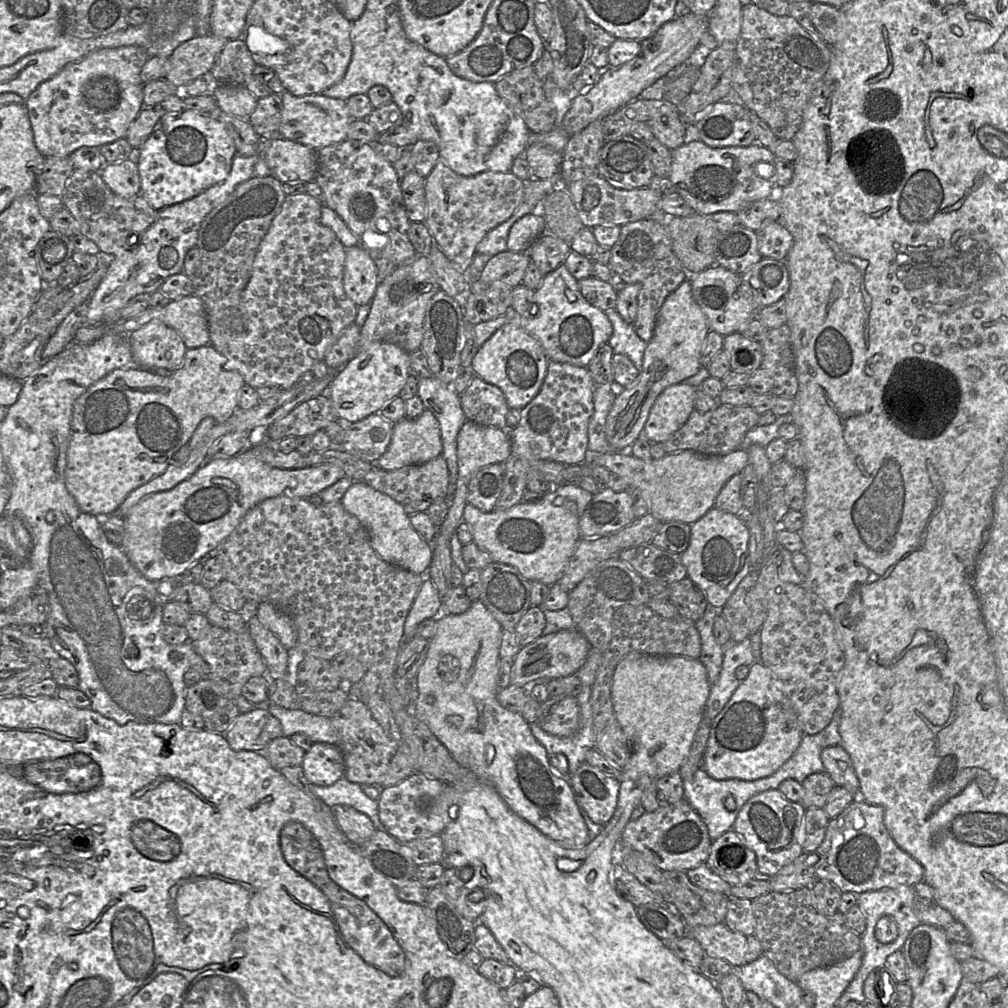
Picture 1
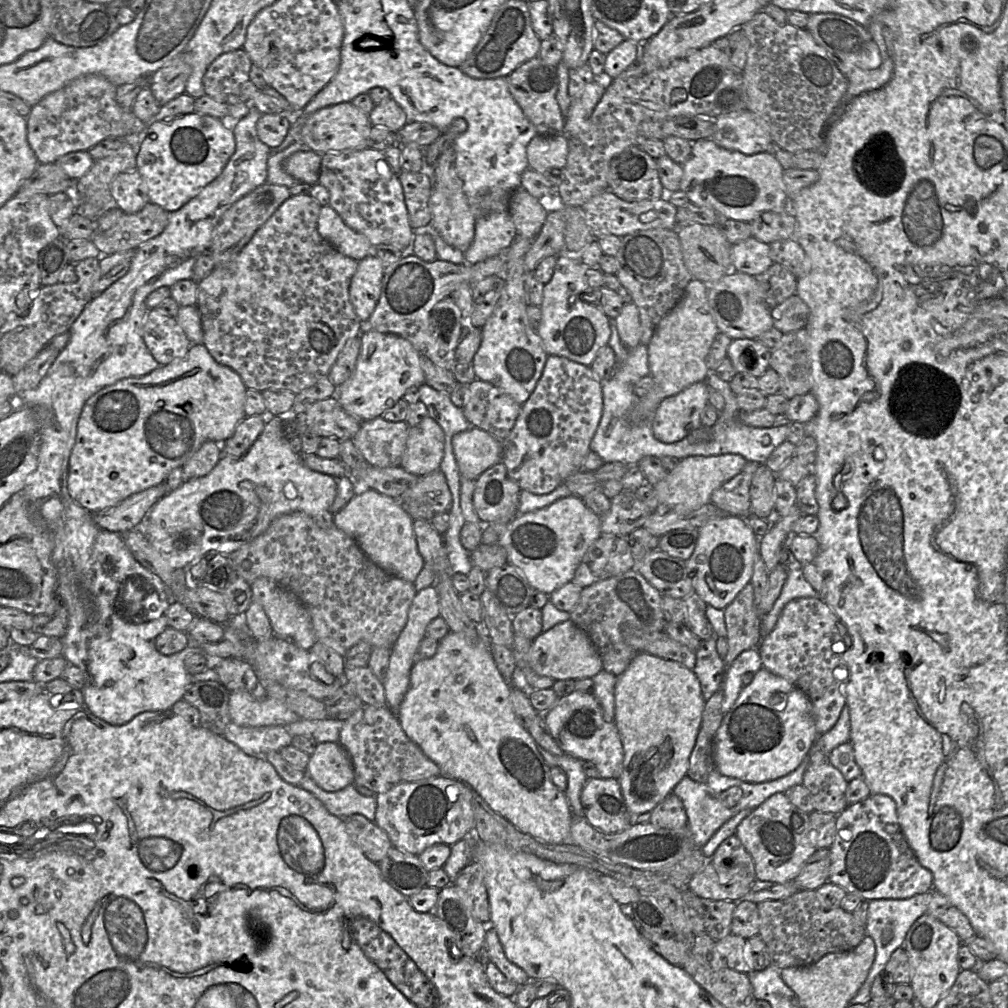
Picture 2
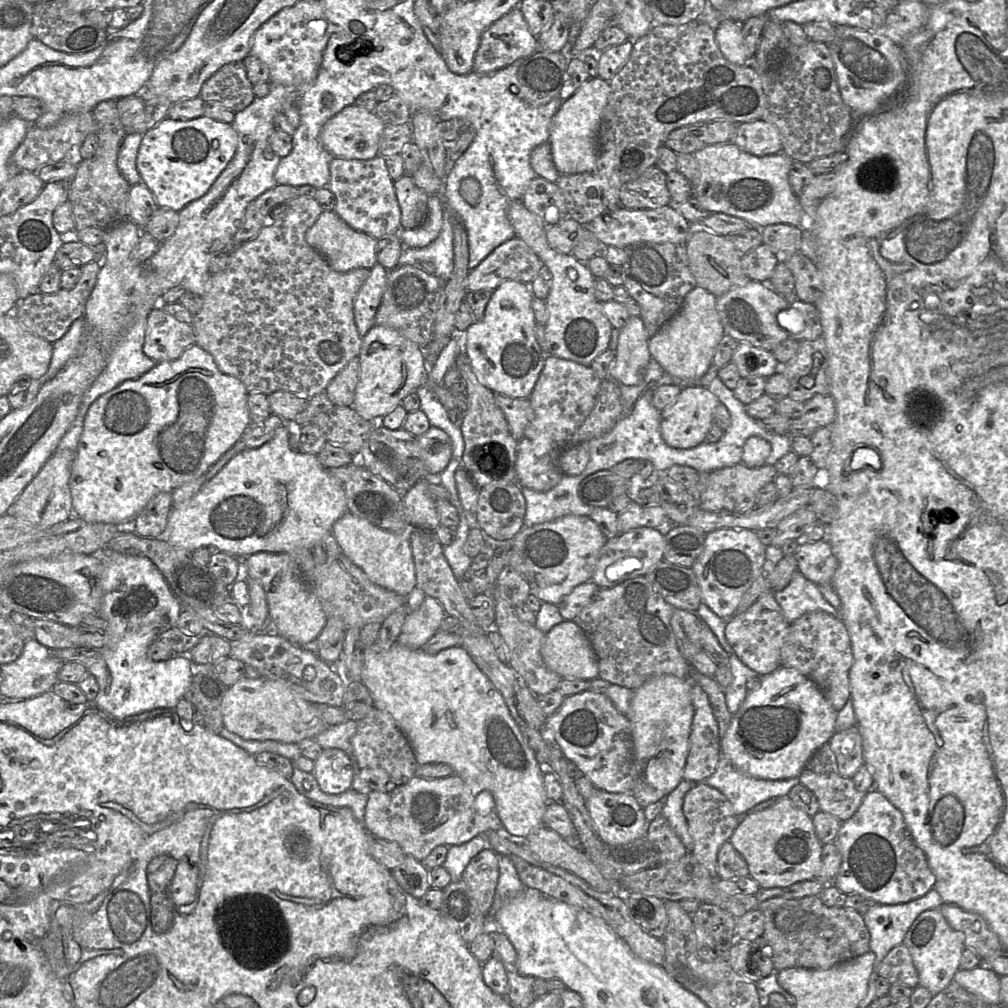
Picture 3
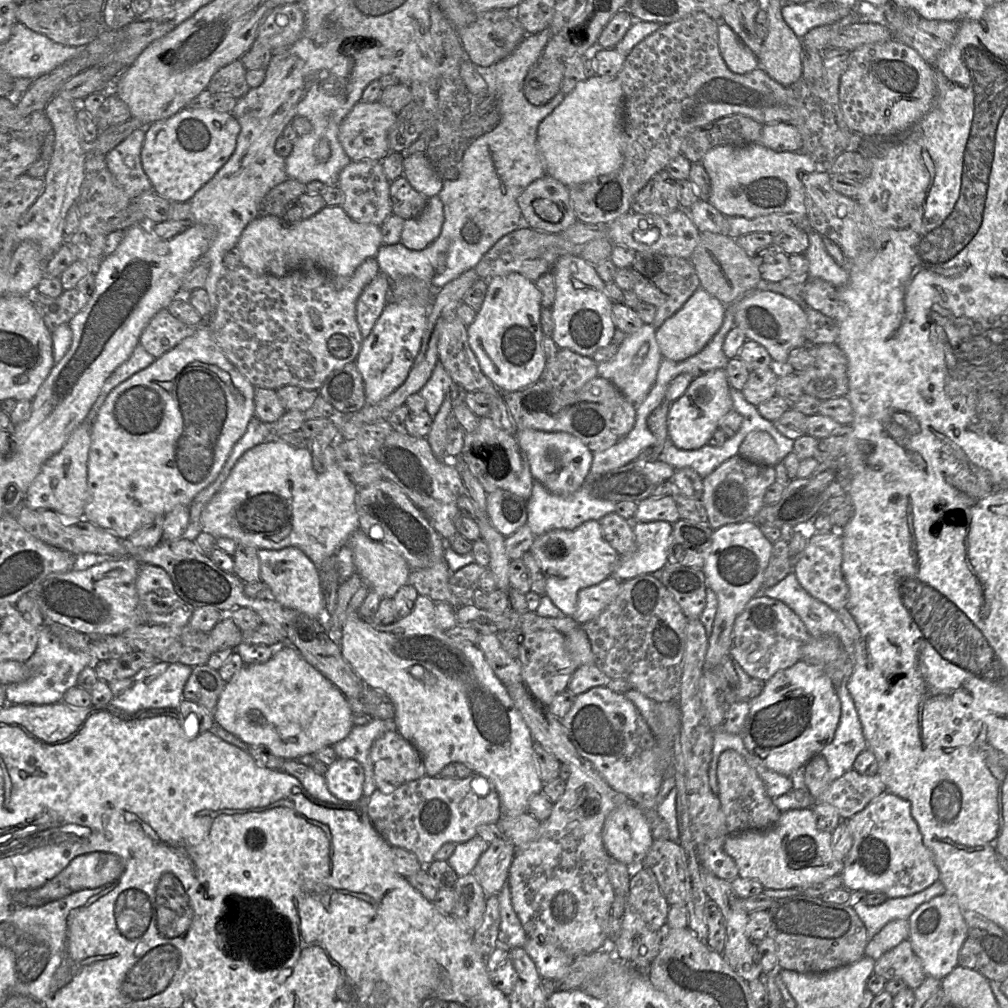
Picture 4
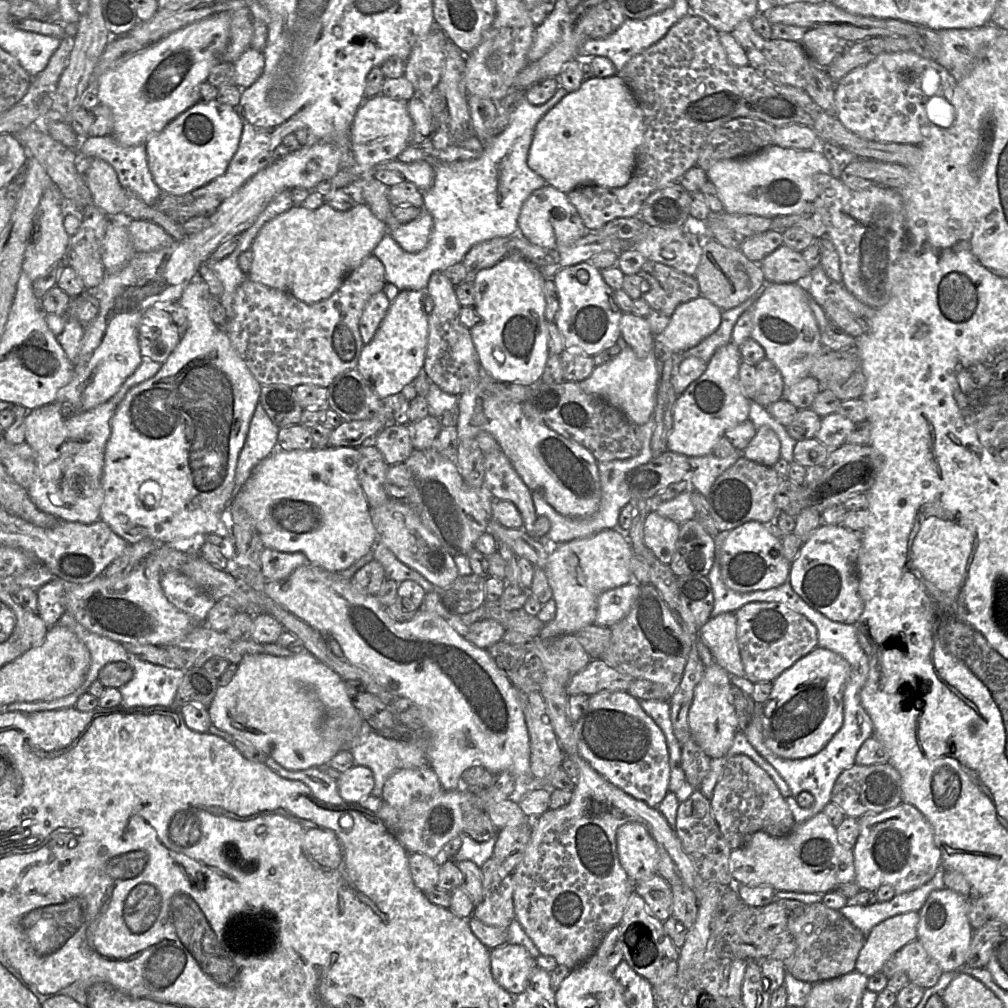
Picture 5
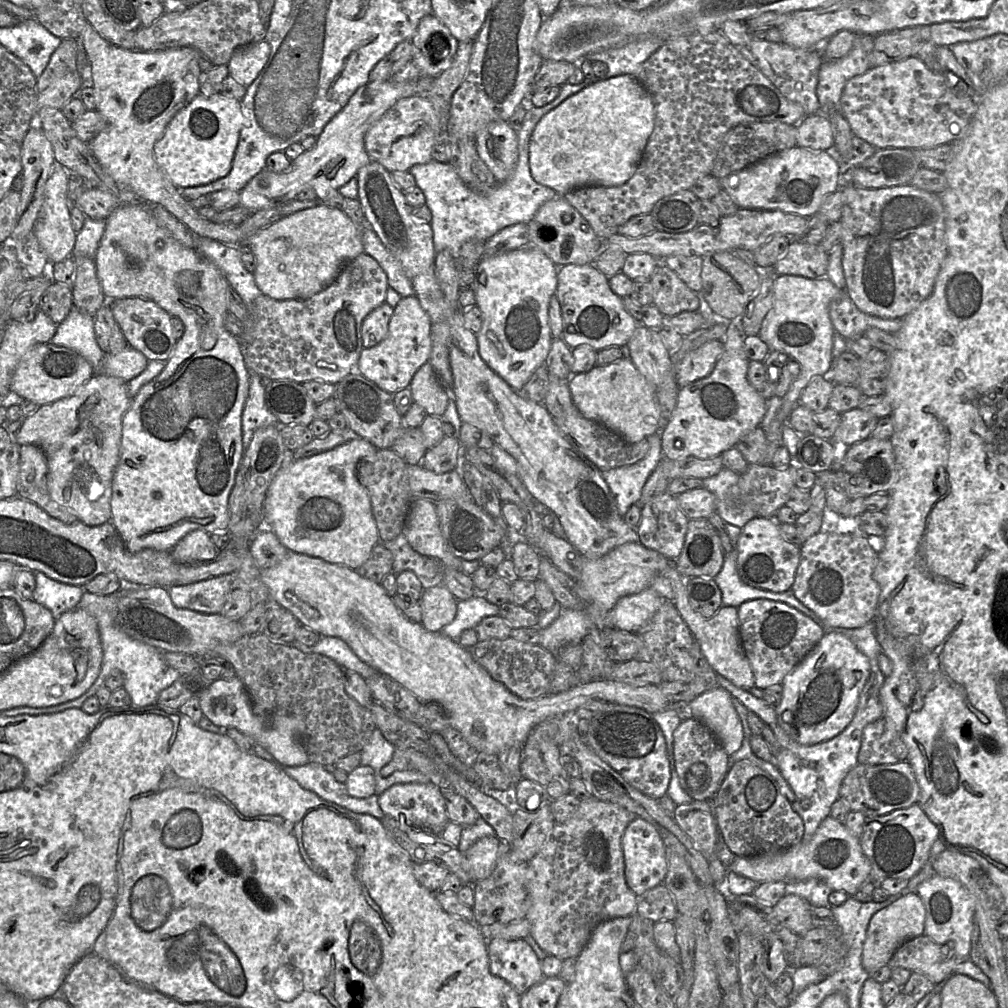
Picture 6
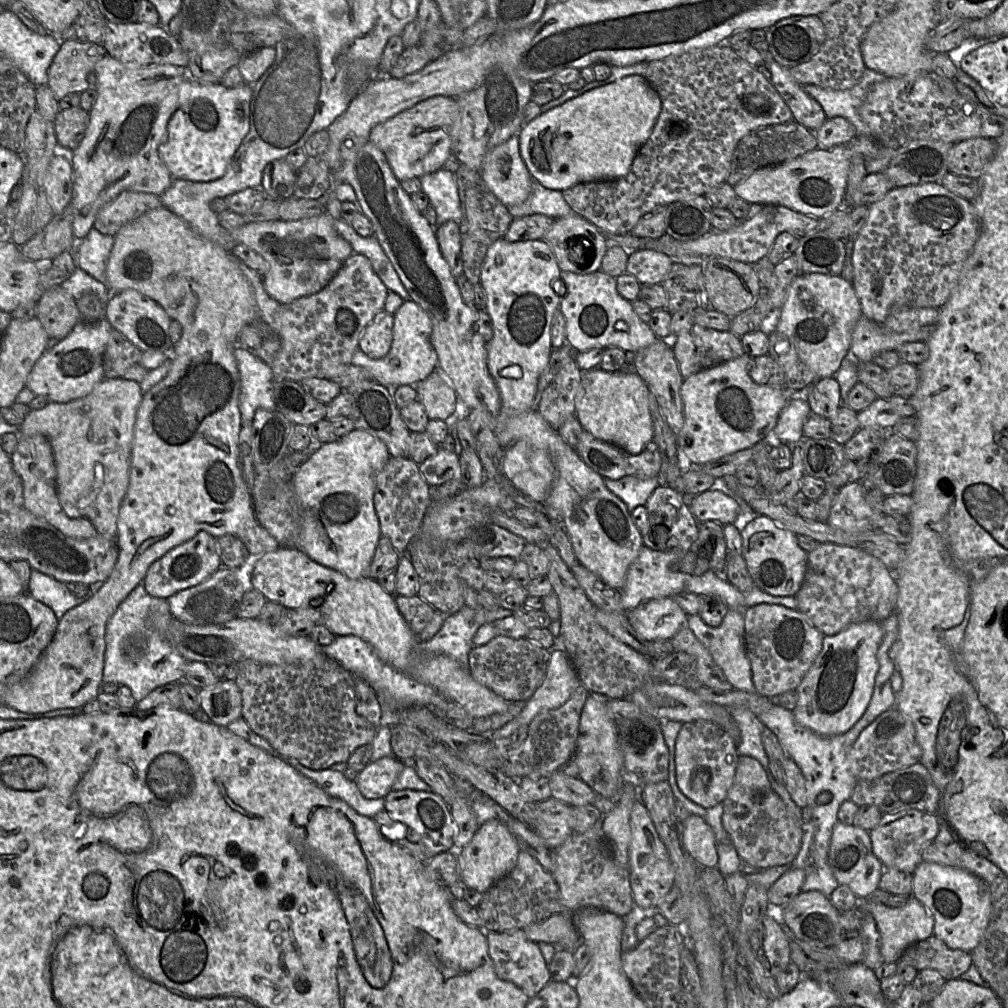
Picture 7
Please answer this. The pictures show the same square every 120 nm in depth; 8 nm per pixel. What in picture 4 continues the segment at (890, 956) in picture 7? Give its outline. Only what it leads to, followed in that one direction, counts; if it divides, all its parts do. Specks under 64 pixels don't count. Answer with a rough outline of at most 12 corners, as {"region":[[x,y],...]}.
{"region":[[907,919],[888,922],[865,955],[875,961],[909,938]]}

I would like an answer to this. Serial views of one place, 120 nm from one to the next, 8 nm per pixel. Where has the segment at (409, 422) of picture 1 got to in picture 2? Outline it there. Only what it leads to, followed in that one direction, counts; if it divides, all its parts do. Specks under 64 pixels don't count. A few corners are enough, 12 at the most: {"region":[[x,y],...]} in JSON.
{"region":[[430,416],[409,427],[400,467],[440,469],[445,436]]}

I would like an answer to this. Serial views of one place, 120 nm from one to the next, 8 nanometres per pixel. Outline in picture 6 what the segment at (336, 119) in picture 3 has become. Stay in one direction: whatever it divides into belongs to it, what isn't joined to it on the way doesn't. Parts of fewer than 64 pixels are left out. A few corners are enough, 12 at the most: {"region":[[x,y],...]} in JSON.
{"region":[[426,96],[398,100],[368,129],[390,173],[432,160],[442,138]]}

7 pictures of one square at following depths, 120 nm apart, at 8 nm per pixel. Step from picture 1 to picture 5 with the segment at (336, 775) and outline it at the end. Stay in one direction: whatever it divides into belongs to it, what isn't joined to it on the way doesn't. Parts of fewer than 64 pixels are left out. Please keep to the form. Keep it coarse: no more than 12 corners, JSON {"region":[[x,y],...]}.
{"region":[[361,765],[341,772],[336,782],[346,803],[368,797],[375,784]]}

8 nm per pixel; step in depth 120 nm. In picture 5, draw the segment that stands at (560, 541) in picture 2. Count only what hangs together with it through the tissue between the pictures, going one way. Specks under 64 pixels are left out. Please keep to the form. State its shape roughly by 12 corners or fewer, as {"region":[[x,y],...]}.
{"region":[[617,529],[553,545],[556,615],[538,638],[594,624],[601,593],[633,581]]}

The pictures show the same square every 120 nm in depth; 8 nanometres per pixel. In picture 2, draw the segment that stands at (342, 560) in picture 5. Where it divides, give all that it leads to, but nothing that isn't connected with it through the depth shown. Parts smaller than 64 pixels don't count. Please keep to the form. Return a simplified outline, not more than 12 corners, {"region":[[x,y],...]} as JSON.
{"region":[[267,417],[244,456],[182,483],[137,527],[169,567],[230,555],[337,479]]}

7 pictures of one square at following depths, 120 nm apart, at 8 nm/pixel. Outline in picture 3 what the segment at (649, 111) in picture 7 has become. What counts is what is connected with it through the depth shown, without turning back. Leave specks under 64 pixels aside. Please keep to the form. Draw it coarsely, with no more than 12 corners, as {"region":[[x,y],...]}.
{"region":[[609,81],[562,102],[548,142],[561,175],[596,168]]}

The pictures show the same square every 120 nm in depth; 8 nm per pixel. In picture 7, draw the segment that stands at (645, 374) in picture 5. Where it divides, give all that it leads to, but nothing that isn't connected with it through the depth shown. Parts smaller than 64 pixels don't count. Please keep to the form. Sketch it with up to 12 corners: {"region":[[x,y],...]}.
{"region":[[634,370],[582,372],[575,415],[594,437],[638,454],[654,438]]}

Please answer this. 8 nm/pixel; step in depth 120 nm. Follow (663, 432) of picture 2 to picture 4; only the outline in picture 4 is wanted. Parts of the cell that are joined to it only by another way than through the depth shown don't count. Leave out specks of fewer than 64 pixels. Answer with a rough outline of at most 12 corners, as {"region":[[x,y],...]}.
{"region":[[725,369],[694,378],[670,404],[669,440],[708,444],[733,410]]}

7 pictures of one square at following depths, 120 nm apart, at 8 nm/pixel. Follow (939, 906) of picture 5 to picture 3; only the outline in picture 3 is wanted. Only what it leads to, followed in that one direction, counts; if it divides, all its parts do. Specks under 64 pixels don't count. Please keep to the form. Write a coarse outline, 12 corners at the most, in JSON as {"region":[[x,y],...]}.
{"region":[[939,909],[922,912],[903,943],[933,996],[960,969],[964,933]]}

